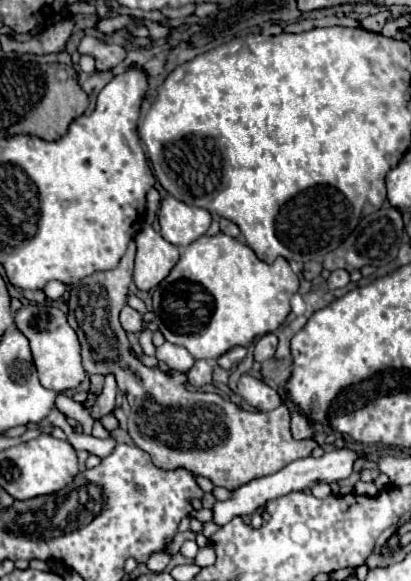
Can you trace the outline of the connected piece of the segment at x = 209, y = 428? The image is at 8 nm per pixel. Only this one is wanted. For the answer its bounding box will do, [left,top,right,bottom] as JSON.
[67,241,317,491]

